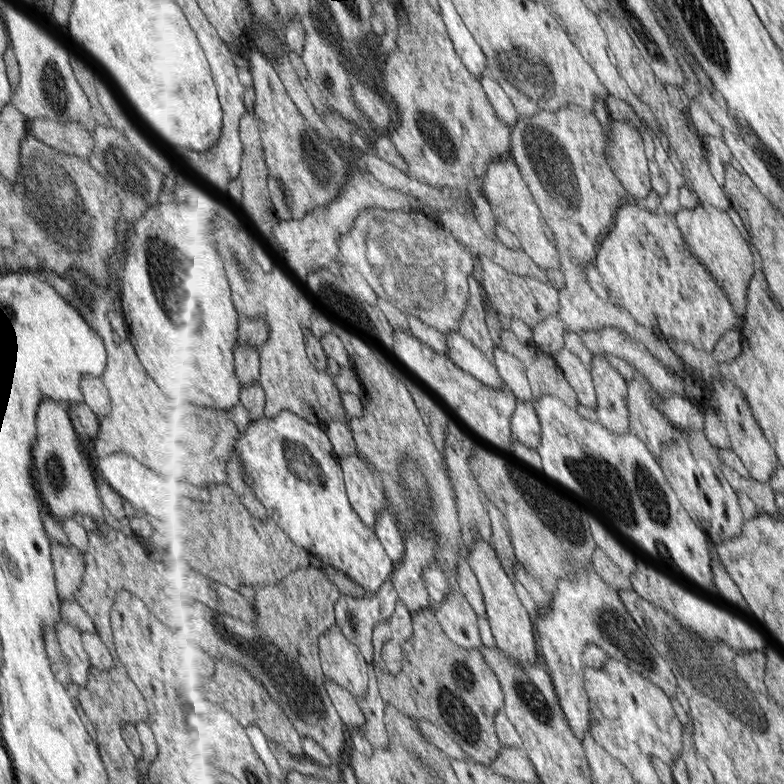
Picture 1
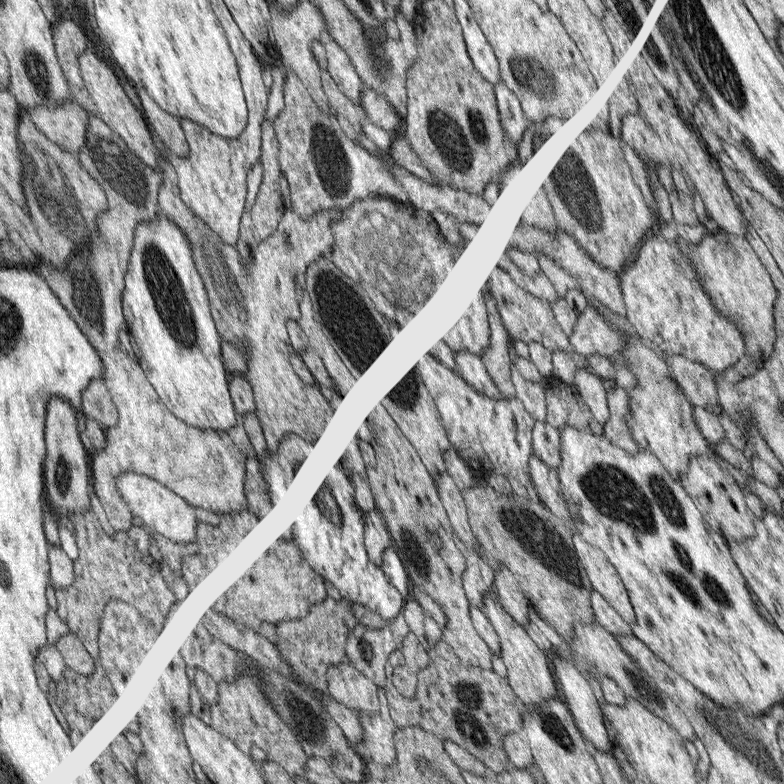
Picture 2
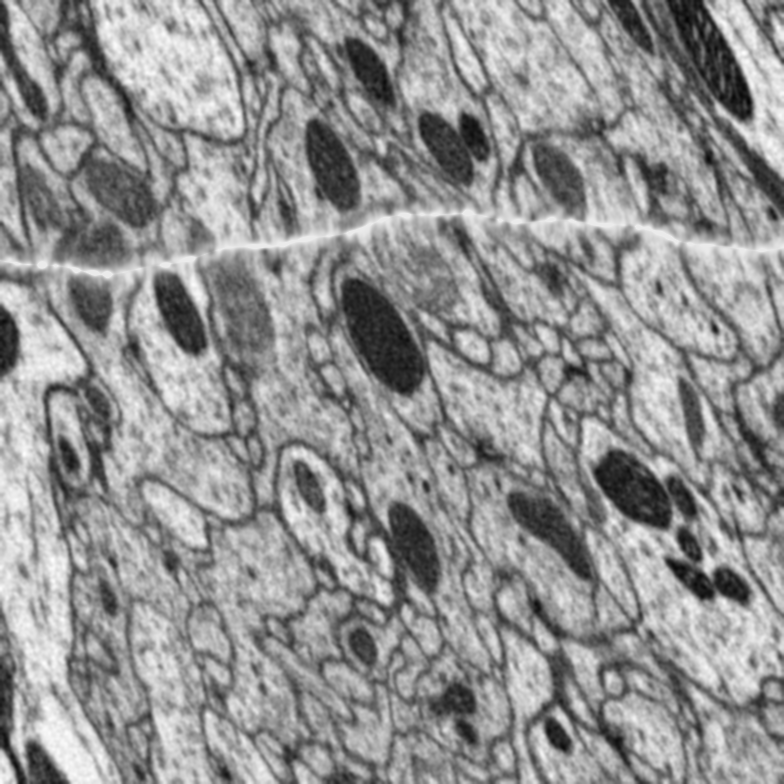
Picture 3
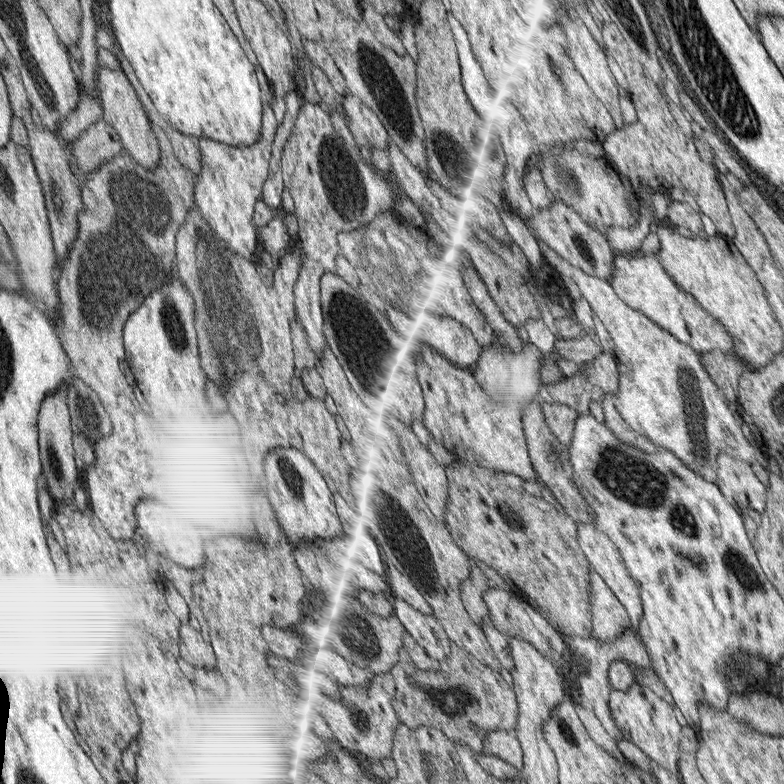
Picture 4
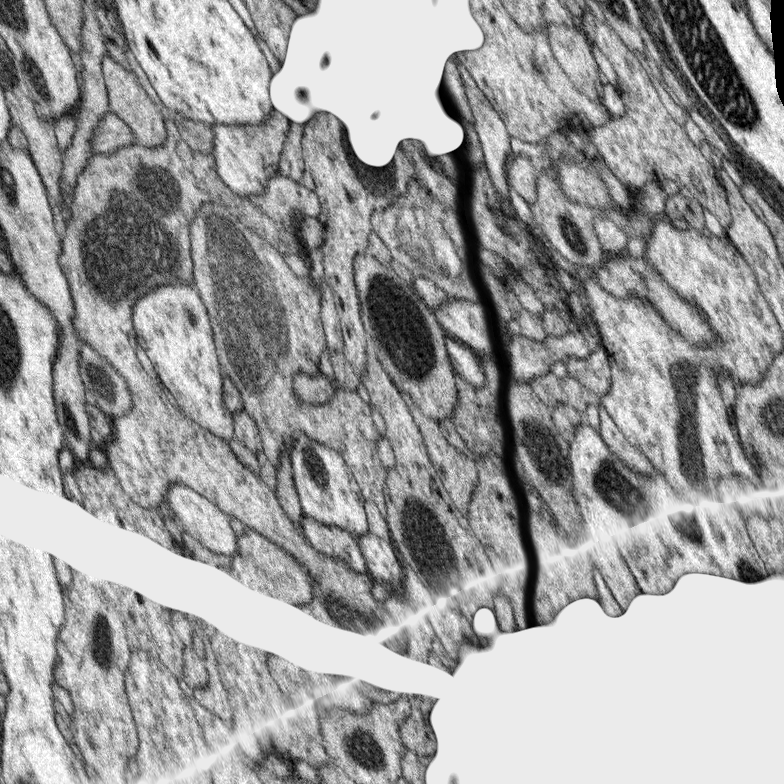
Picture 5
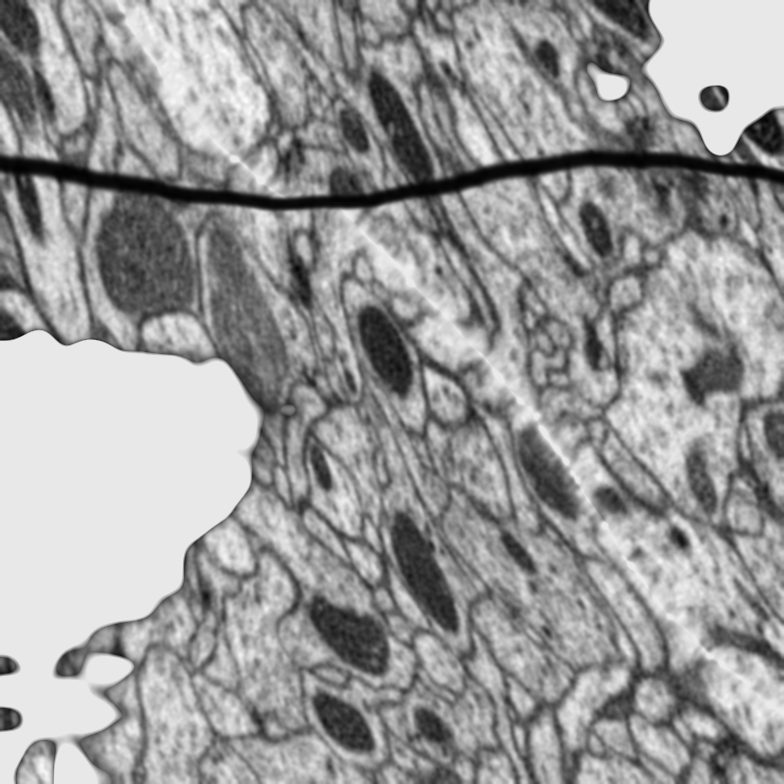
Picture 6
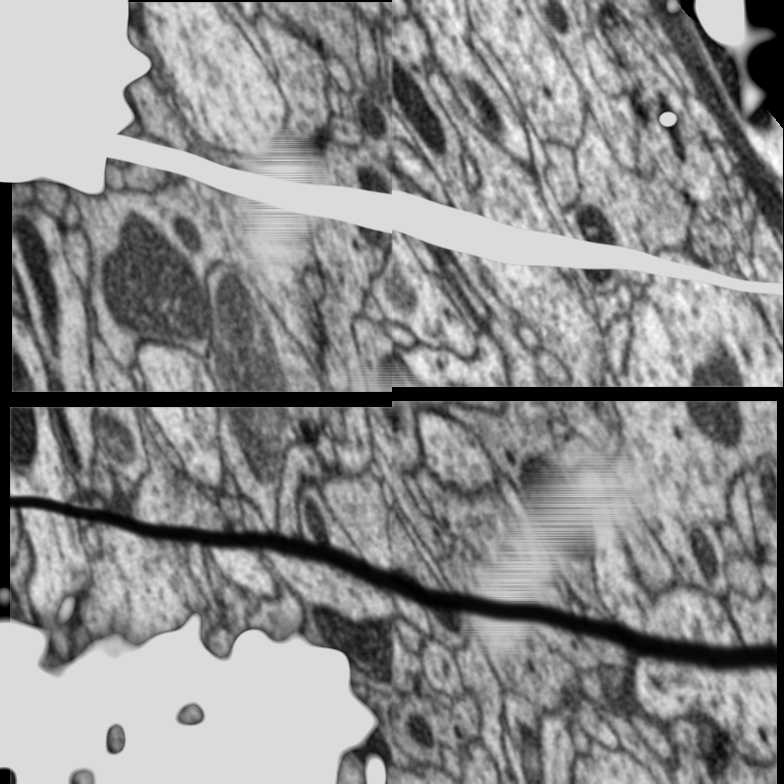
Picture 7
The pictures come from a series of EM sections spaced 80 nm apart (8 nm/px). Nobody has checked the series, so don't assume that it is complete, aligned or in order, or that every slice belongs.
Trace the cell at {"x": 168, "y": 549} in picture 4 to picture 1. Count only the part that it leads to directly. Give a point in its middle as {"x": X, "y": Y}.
{"x": 150, "y": 494}

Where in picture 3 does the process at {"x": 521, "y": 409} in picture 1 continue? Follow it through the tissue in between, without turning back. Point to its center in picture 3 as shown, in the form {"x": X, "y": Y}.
{"x": 565, "y": 422}

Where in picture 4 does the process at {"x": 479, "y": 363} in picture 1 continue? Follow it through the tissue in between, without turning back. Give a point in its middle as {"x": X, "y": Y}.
{"x": 450, "y": 337}

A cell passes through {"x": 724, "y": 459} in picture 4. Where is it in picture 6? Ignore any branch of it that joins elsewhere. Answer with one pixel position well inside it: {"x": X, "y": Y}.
{"x": 740, "y": 517}

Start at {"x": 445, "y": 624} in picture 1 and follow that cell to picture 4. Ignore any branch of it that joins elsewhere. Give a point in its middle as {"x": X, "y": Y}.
{"x": 415, "y": 542}

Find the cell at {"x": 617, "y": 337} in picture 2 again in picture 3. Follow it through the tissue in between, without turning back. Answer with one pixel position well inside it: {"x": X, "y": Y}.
{"x": 586, "y": 323}

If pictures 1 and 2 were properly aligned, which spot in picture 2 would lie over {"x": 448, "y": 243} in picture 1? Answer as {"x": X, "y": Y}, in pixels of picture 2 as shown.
{"x": 443, "y": 238}

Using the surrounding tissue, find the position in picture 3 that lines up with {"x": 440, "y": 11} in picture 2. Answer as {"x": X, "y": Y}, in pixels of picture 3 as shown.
{"x": 424, "y": 11}

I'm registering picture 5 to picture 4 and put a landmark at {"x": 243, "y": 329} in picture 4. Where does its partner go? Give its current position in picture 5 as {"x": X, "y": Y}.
{"x": 262, "y": 309}

